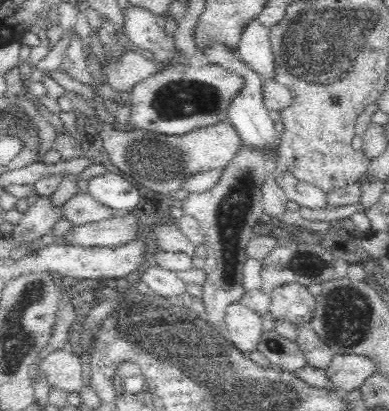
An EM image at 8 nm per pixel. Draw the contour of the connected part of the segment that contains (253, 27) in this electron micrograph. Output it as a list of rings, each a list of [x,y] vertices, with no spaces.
[[[249,19],[245,30],[241,31],[239,43],[235,48],[241,61],[257,74],[274,80],[274,55],[269,41],[268,29],[258,20]]]

